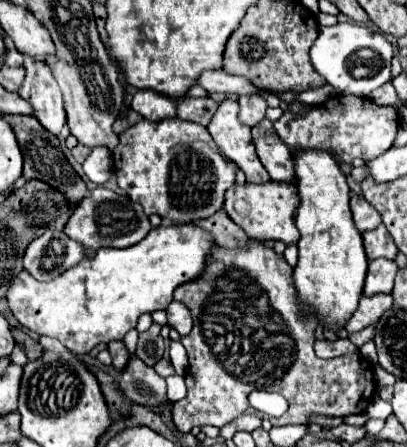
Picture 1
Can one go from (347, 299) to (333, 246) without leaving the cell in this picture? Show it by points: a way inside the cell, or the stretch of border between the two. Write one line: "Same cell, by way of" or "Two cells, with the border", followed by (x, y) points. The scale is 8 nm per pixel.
Same cell, by way of (352, 296)

